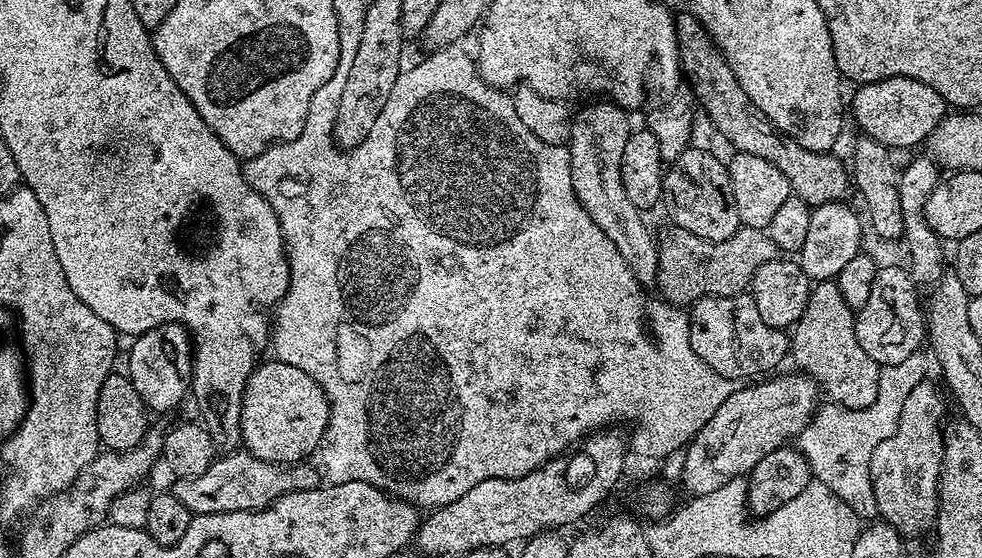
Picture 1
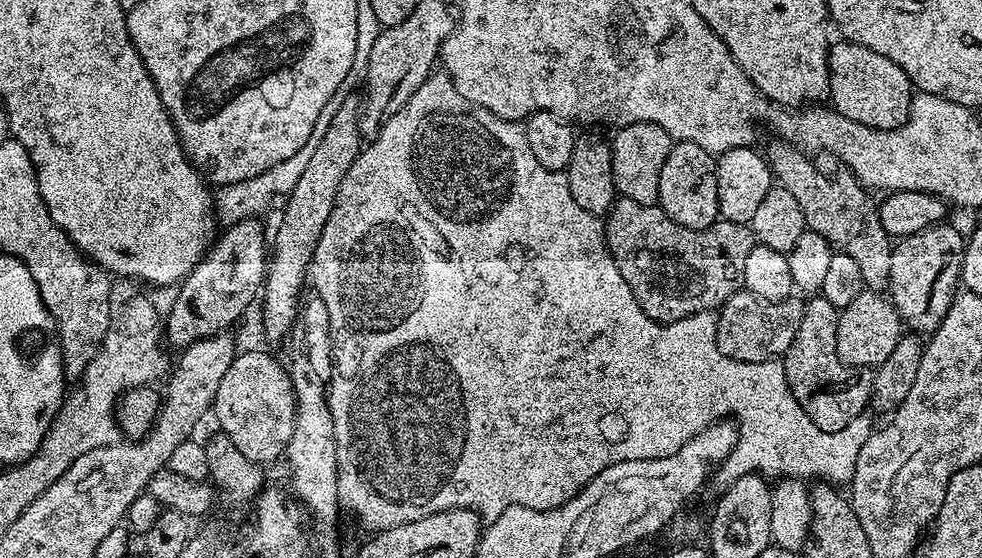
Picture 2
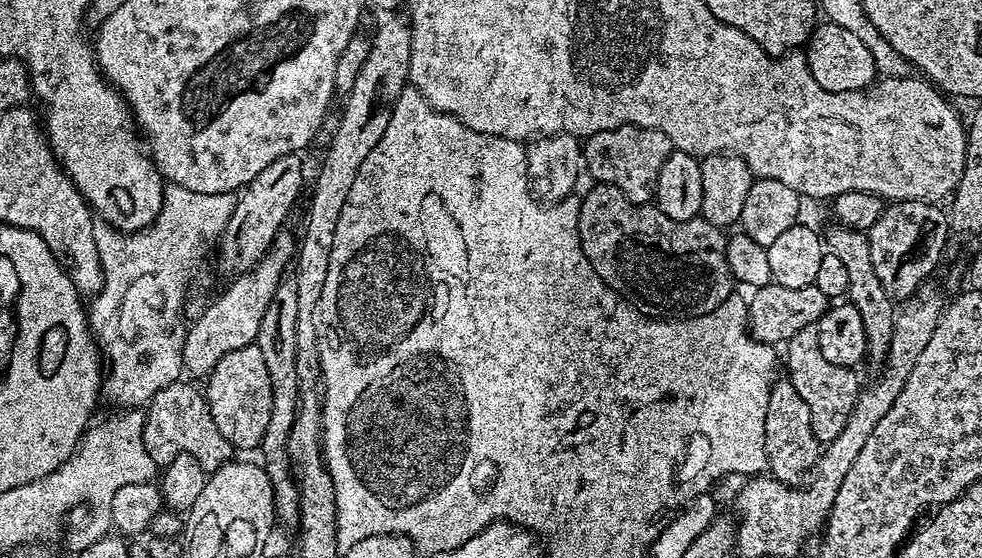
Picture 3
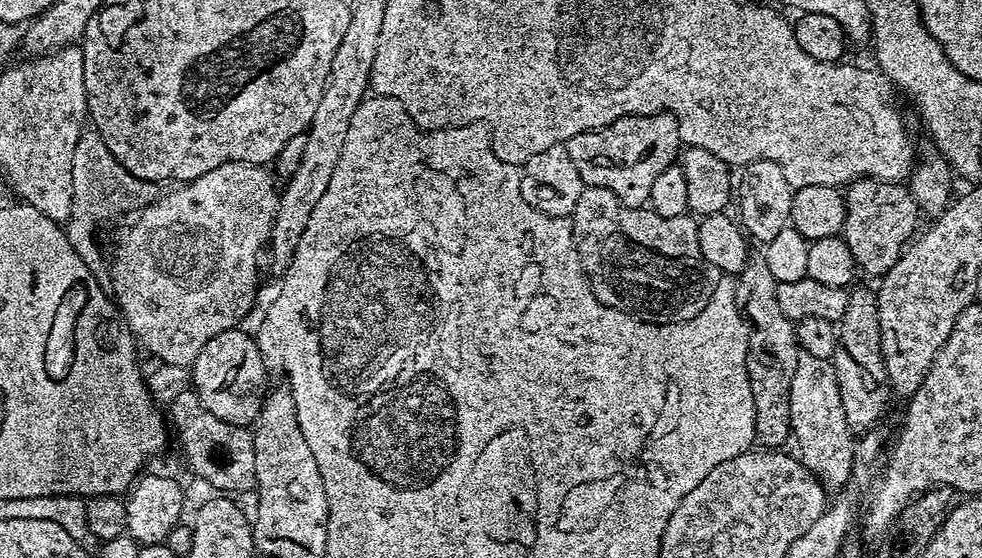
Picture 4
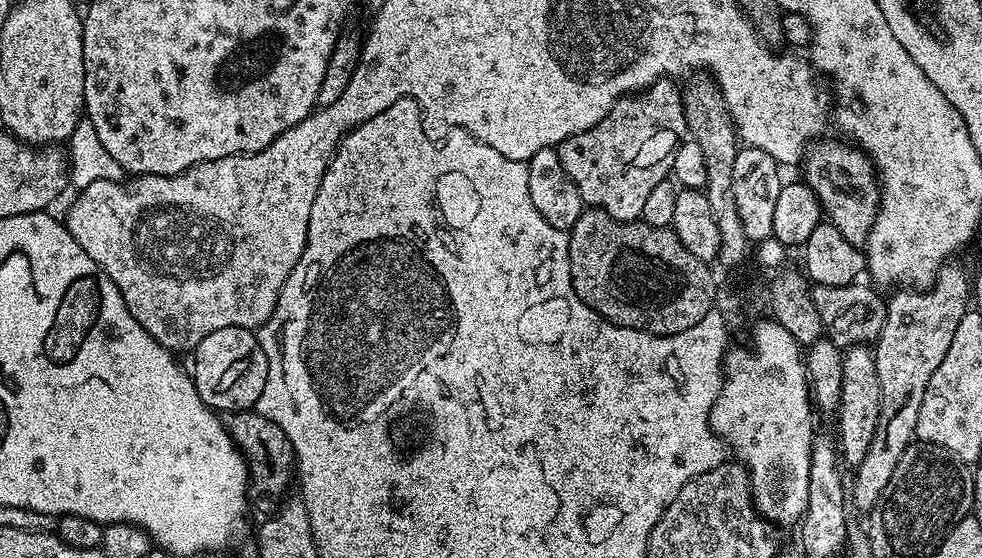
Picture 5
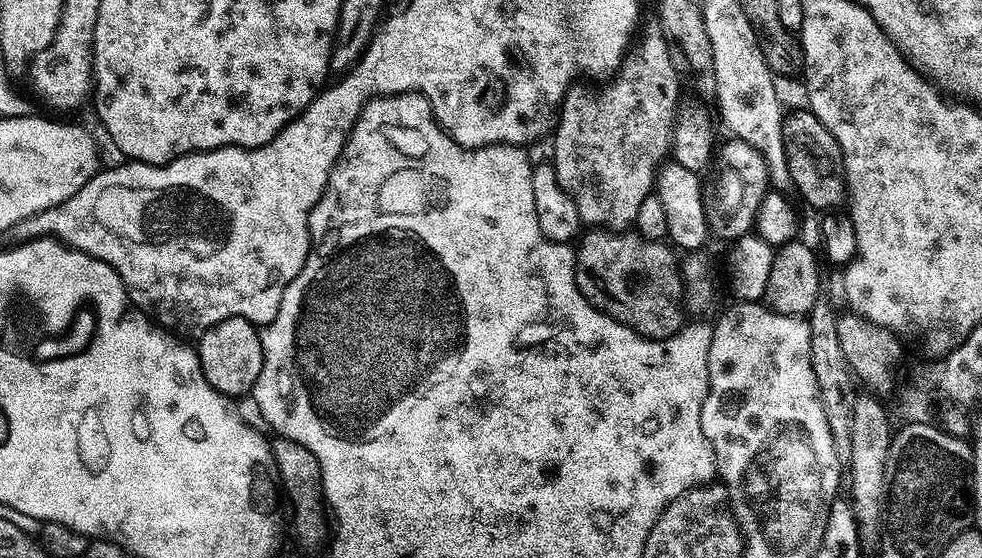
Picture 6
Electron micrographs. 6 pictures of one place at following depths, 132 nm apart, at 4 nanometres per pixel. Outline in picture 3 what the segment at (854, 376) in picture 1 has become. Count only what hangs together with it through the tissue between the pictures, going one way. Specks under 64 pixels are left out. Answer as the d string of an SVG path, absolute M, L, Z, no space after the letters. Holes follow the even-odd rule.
M816 325L806 326L806 330L798 330L794 338L786 342L788 348L788 372L786 378L798 390L798 398L810 406L810 422L814 426L814 434L821 442L829 442L838 438L847 419L850 418L851 408L862 389L862 382L851 368L834 366L822 358L822 350L818 350L818 334Z

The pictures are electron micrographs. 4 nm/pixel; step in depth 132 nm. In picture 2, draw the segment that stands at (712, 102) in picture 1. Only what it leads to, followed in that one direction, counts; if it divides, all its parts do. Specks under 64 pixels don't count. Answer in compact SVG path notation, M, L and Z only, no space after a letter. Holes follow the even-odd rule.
M773 139L766 151L766 159L772 175L779 187L790 190L798 201L804 215L805 229L814 234L822 234L833 249L842 254L850 254L860 267L864 286L870 292L884 292L890 278L890 258L894 247L893 237L886 234L880 221L877 201L872 201L873 193L865 188L851 172L839 170L831 176L815 164L809 153L786 140Z

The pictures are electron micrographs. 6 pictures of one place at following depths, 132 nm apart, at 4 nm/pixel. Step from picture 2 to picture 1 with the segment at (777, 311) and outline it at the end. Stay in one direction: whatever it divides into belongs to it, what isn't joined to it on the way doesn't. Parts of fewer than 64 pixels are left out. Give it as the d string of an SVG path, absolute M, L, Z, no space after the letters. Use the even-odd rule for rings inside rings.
M748 294L707 296L696 301L690 308L688 329L694 354L698 354L710 370L734 382L748 382L775 373L779 369L776 367L790 356L789 333L783 328L766 326L762 314L758 314L758 306Z

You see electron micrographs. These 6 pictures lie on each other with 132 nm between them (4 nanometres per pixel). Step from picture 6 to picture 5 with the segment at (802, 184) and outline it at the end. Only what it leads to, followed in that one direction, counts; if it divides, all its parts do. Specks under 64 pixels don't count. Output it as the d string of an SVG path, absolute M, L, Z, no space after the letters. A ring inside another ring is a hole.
M813 142L809 144L807 152L804 153L802 161L803 183L814 190L814 194L820 203L820 211L826 217L827 223L833 224L837 230L845 236L846 240L857 246L868 243L868 235L874 226L874 218L880 209L880 181L876 167L872 161L864 155L859 147L847 148L844 144L820 144L824 142Z

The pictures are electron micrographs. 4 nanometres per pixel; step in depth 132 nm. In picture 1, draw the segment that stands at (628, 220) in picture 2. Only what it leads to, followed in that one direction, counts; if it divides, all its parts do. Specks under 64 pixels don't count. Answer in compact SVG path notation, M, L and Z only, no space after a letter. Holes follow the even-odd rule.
M673 227L658 240L658 270L655 287L672 304L691 306L707 296L739 296L751 285L754 272L777 259L778 249L767 231L741 228L722 242L710 242Z

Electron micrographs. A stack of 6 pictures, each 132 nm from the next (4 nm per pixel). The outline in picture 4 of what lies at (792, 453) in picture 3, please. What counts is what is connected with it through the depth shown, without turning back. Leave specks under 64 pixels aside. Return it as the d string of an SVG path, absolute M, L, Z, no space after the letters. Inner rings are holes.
M762 254L749 255L746 266L735 277L736 301L744 319L748 321L748 353L746 354L746 374L750 378L750 394L754 394L754 410L756 411L756 440L765 449L776 450L790 440L792 423L790 422L790 382L794 378L794 370L798 370L798 358L802 354L796 343L796 326L786 314L782 314L782 306L778 306L777 282L774 274L770 274L770 266L766 266L766 258Z

